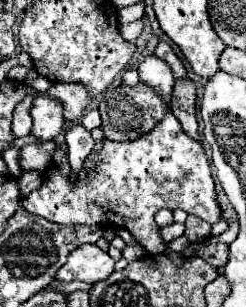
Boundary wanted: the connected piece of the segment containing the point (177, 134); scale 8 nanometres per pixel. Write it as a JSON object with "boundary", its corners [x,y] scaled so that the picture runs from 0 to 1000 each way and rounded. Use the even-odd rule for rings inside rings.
{"boundary":[[[695,358],[638,410],[622,410],[614,436],[581,436],[541,463],[459,463],[419,450],[411,489],[370,495],[337,521],[337,547],[305,580],[289,567],[272,476],[240,469],[215,528],[175,573],[183,593],[167,612],[85,658],[110,691],[256,736],[427,736],[435,723],[459,743],[508,743],[610,831],[671,821],[671,788],[626,713],[638,684],[736,678],[768,697],[801,697],[850,730],[874,730],[898,697],[833,489],[752,436]]]}

